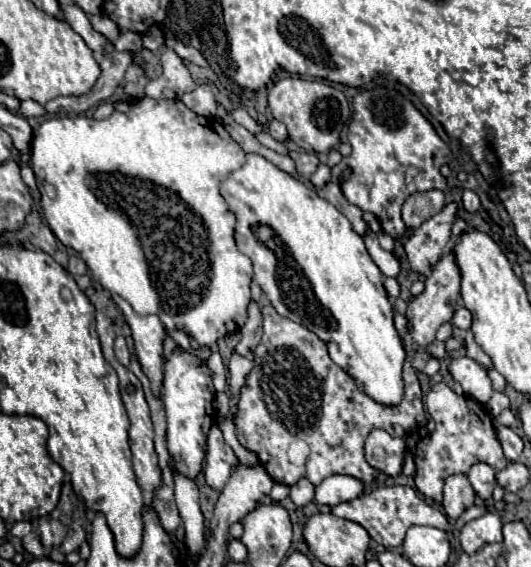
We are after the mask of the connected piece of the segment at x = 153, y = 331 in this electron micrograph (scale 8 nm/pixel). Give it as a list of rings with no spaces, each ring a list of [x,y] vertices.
[[[144,97],[132,103],[128,113],[114,111],[102,121],[88,115],[50,117],[34,131],[30,167],[42,193],[46,221],[64,247],[80,253],[92,277],[109,291],[117,307],[132,307],[124,317],[132,331],[134,353],[158,399],[164,379],[162,345],[170,331],[184,331],[206,347],[246,323],[252,263],[236,249],[236,219],[218,193],[220,181],[244,163],[244,155],[218,121],[192,113],[182,101],[176,107],[174,99]]]

